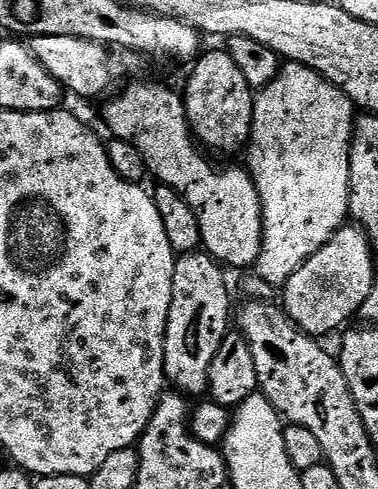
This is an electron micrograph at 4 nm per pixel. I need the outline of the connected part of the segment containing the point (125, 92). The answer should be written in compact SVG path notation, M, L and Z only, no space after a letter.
M134 83L124 86L118 94L108 98L102 104L104 105L104 125L112 131L110 134L114 138L134 145L147 162L148 172L152 176L155 174L162 186L172 187L178 195L182 195L189 209L193 209L203 238L201 247L206 254L227 269L230 267L254 268L263 248L263 210L261 197L257 193L254 181L251 180L250 170L243 168L242 171L239 167L223 167L218 171L206 159L208 156L200 150L191 134L191 127L187 123L187 114L183 108L183 97L178 90L170 91L159 83Z

